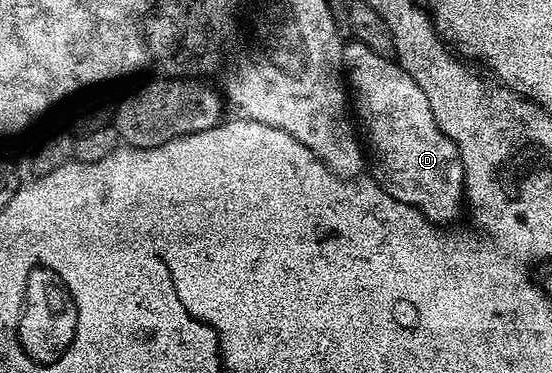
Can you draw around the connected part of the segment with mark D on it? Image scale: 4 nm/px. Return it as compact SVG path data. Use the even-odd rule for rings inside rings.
M351 39L344 48L344 72L356 101L357 119L360 124L362 119L362 124L366 127L364 144L368 149L368 160L372 168L374 164L373 179L378 187L383 188L392 198L396 198L396 202L419 208L432 224L447 226L446 224L452 223L461 212L463 215L466 171L460 158L460 150L456 150L452 138L448 138L441 124L436 122L424 90L420 90L413 76L408 75L401 64L391 57L376 54L376 50L370 50L355 39Z

